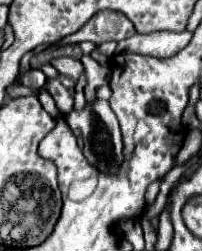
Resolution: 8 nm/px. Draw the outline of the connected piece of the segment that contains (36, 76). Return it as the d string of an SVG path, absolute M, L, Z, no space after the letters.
M30 69L21 78L21 84L31 88L41 88L46 82L46 76L40 69Z

